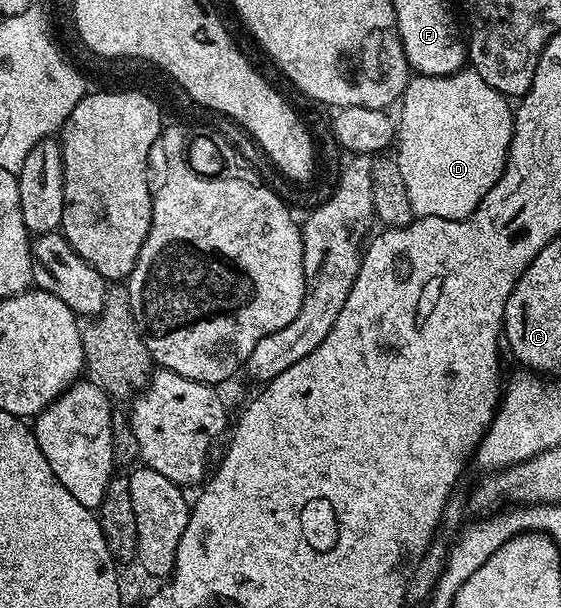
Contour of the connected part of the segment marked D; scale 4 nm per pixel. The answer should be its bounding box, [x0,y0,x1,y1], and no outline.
[397,67,515,221]

